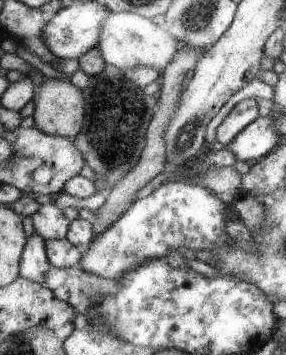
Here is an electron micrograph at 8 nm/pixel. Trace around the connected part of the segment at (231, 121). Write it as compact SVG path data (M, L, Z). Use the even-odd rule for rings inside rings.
M254 96L242 99L215 130L215 138L224 146L230 145L248 125L260 116L260 106Z

